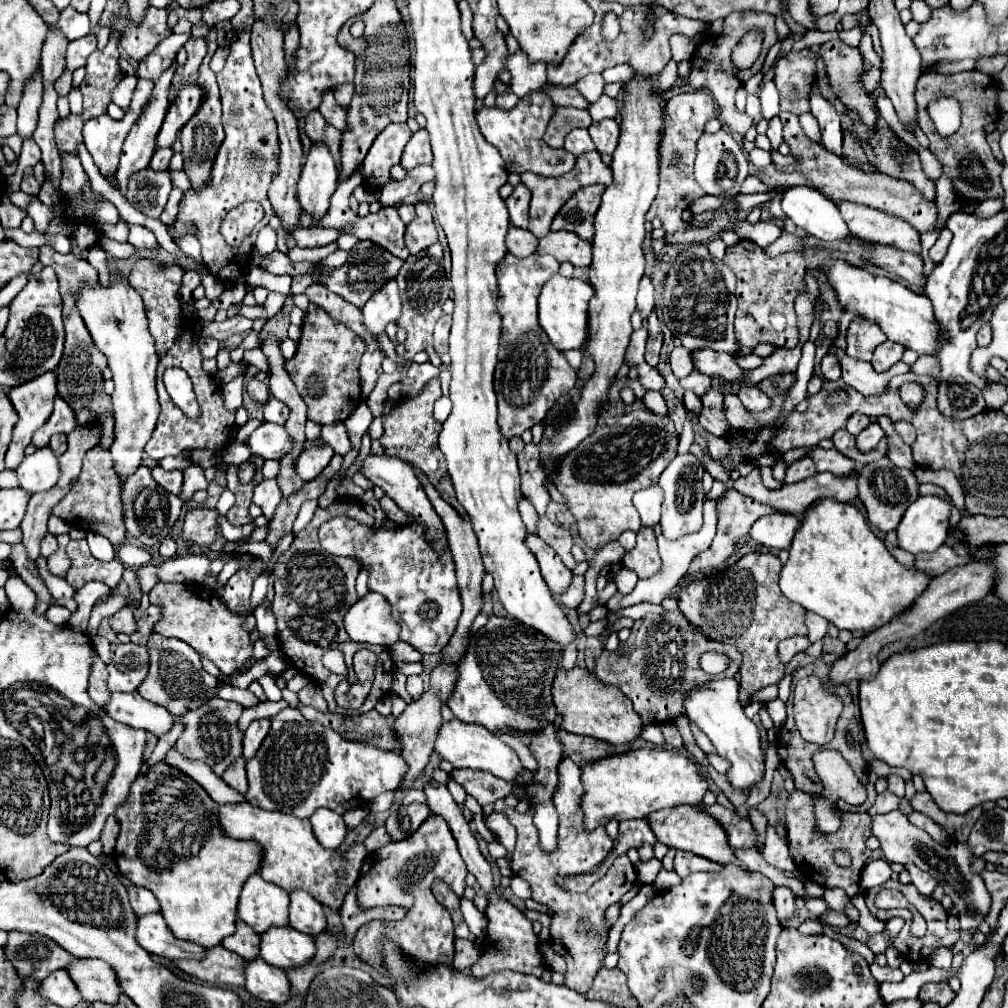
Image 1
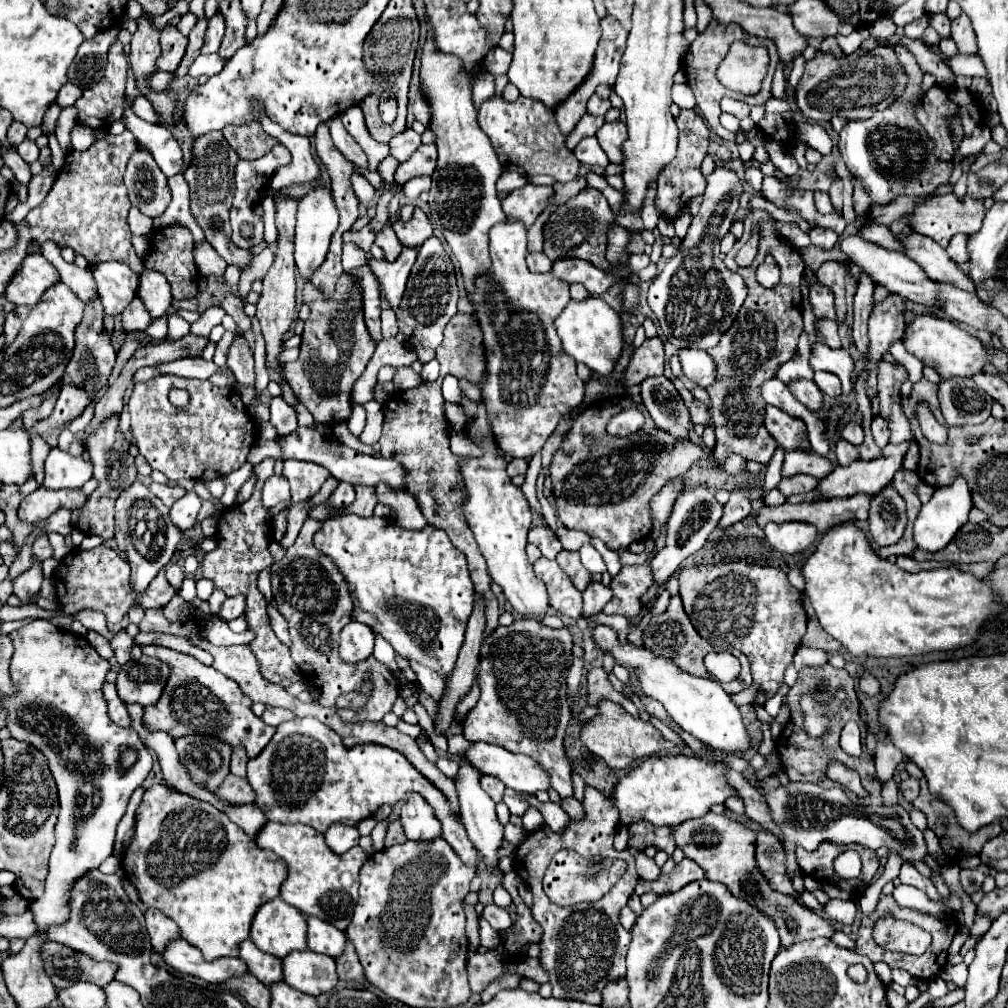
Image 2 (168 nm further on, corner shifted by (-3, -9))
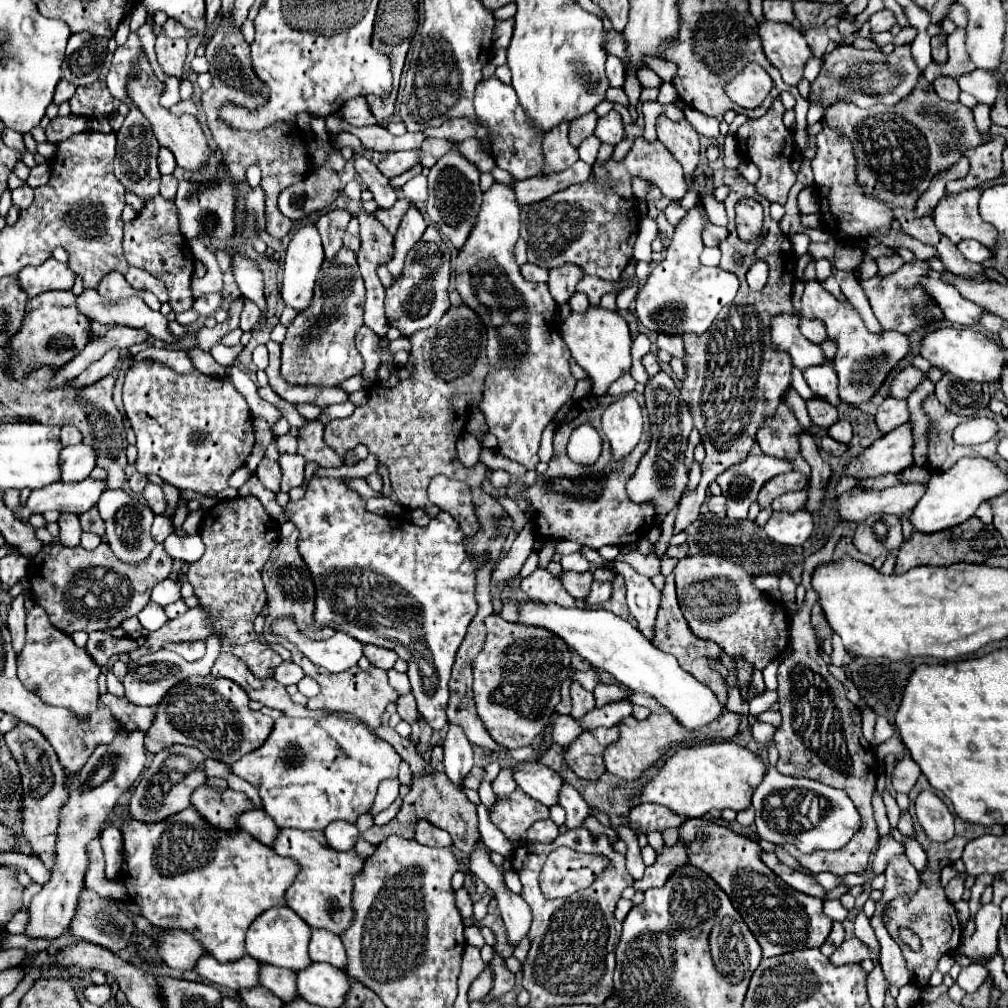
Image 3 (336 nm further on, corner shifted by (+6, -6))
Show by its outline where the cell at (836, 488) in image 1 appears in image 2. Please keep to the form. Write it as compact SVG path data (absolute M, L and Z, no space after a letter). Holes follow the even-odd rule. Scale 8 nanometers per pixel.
M902 442L898 446L888 444L874 460L858 460L850 466L836 466L830 476L820 480L818 490L826 498L848 498L858 492L878 494L878 490L886 488L886 484L890 484L894 474L902 468L906 450L908 442Z

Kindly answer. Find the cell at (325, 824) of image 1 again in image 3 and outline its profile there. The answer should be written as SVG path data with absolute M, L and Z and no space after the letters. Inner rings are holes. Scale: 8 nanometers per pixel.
M333 821L329 823L329 827L325 827L325 837L327 837L327 845L335 851L349 851L353 849L359 831L353 823L347 821Z

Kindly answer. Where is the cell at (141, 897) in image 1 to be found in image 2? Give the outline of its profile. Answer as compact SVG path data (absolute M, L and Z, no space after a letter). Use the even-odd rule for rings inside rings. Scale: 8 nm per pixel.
M148 908L148 912L146 912L146 928L150 934L152 948L158 954L162 954L162 950L166 948L166 942L180 938L180 930L172 922L172 918L164 916L160 910L154 910L154 908Z

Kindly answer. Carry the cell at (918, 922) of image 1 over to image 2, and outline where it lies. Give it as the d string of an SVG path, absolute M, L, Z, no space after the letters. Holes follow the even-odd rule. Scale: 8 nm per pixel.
M878 920L874 928L874 940L886 950L898 950L914 956L924 954L930 946L930 934L904 920Z

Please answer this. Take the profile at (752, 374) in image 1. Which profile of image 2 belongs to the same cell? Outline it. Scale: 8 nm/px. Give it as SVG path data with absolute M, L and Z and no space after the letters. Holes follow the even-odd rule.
M796 380L796 382L788 384L788 388L810 410L816 412L816 410L824 408L824 394L818 390L818 386L814 382L810 382L810 380Z

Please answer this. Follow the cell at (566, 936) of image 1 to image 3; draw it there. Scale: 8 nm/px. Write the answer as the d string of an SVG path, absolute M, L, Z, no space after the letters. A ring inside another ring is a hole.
M569 829L559 835L553 843L525 843L513 849L511 865L519 873L523 883L521 897L527 901L533 913L533 923L527 933L531 941L529 955L523 963L523 987L531 993L529 1007L551 1007L551 1005L603 1005L607 997L613 995L613 969L615 969L615 949L621 935L621 925L617 923L613 911L617 901L621 899L621 891L633 883L625 867L625 855L613 851L609 837L585 837L581 829ZM567 845L575 851L583 853L601 853L611 859L613 867L599 875L597 881L575 897L569 899L545 899L537 877L543 867L545 855L549 855L555 847Z

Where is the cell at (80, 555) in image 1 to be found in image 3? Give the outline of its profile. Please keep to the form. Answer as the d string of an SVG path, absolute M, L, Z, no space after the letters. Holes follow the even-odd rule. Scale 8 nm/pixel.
M49 543L49 545L43 545L43 549L29 561L27 575L31 579L31 593L33 593L35 603L43 605L43 609L47 611L53 625L57 625L65 633L73 633L77 629L91 633L91 631L113 629L113 627L121 625L123 619L133 617L141 609L145 609L145 605L151 601L153 587L171 575L171 567L173 567L173 559L167 555L163 543L159 543L153 549L149 559L145 559L145 563L141 563L141 567L125 567L125 563L121 563L113 555L113 551L109 551L107 543L101 543L93 551L87 551L83 547L69 549L69 547L63 547L61 543Z

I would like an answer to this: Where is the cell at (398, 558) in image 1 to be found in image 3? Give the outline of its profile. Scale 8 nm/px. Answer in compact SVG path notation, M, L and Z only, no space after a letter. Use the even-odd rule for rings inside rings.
M311 479L307 485L307 491L325 491L325 495L305 495L301 501L287 505L287 509L291 511L291 523L299 529L299 551L301 557L305 559L311 575L313 575L313 583L317 587L317 607L315 607L315 619L317 625L325 627L333 627L333 629L341 629L349 635L353 635L357 641L361 643L373 643L385 649L395 651L403 661L407 661L409 665L409 679L411 679L411 687L413 687L413 695L417 699L417 707L419 713L423 715L423 719L433 727L433 729L443 729L447 725L447 717L445 717L445 709L447 709L447 699L449 699L449 675L451 675L451 667L453 667L453 659L457 653L457 647L461 645L467 625L471 623L475 611L477 611L477 601L473 599L473 579L475 579L475 569L479 559L473 559L471 555L465 555L465 547L463 547L463 531L459 527L459 523L455 519L451 519L449 513L441 511L437 517L431 519L431 523L427 527L417 527L413 525L409 519L401 519L401 517L383 517L383 515L375 515L365 511L363 501L359 499L359 495L351 489L345 487L345 483L341 479Z

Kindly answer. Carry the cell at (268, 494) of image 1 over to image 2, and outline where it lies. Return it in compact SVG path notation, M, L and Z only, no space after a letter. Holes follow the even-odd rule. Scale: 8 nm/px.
M272 474L266 482L264 482L264 506L272 508L276 506L278 502L282 500L288 500L290 498L290 486L286 482L284 476L280 474Z

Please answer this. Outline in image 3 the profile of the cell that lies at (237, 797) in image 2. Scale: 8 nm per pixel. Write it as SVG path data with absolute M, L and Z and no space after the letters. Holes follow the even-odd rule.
M201 785L191 795L191 805L201 811L201 815L213 823L217 829L237 829L235 819L239 813L253 809L251 799L245 793L237 793L231 789L219 791L209 785Z

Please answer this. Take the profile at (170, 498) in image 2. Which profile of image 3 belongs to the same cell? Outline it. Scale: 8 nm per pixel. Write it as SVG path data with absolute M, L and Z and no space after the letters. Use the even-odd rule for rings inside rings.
M147 483L147 487L143 489L143 497L147 501L147 505L159 515L167 509L167 501L165 501L165 495L163 495L163 489L155 483Z

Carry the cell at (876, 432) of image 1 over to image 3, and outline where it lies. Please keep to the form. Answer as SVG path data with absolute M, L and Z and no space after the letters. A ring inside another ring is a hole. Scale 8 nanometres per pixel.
M885 399L875 413L875 423L877 429L887 435L889 431L897 429L899 425L909 421L909 411L907 411L907 403L899 401L899 399Z

